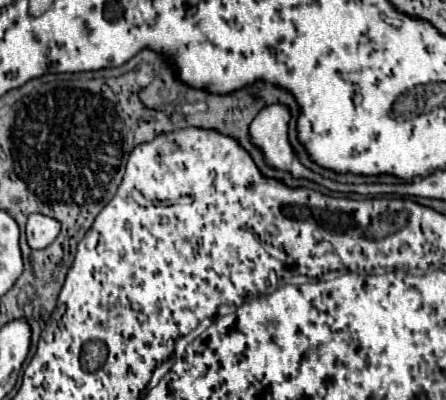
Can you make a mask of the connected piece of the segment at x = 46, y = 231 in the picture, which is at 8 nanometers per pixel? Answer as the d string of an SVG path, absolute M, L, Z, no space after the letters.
M31 214L31 218L27 220L27 244L33 250L41 250L47 248L59 234L59 222L43 216L43 214Z

